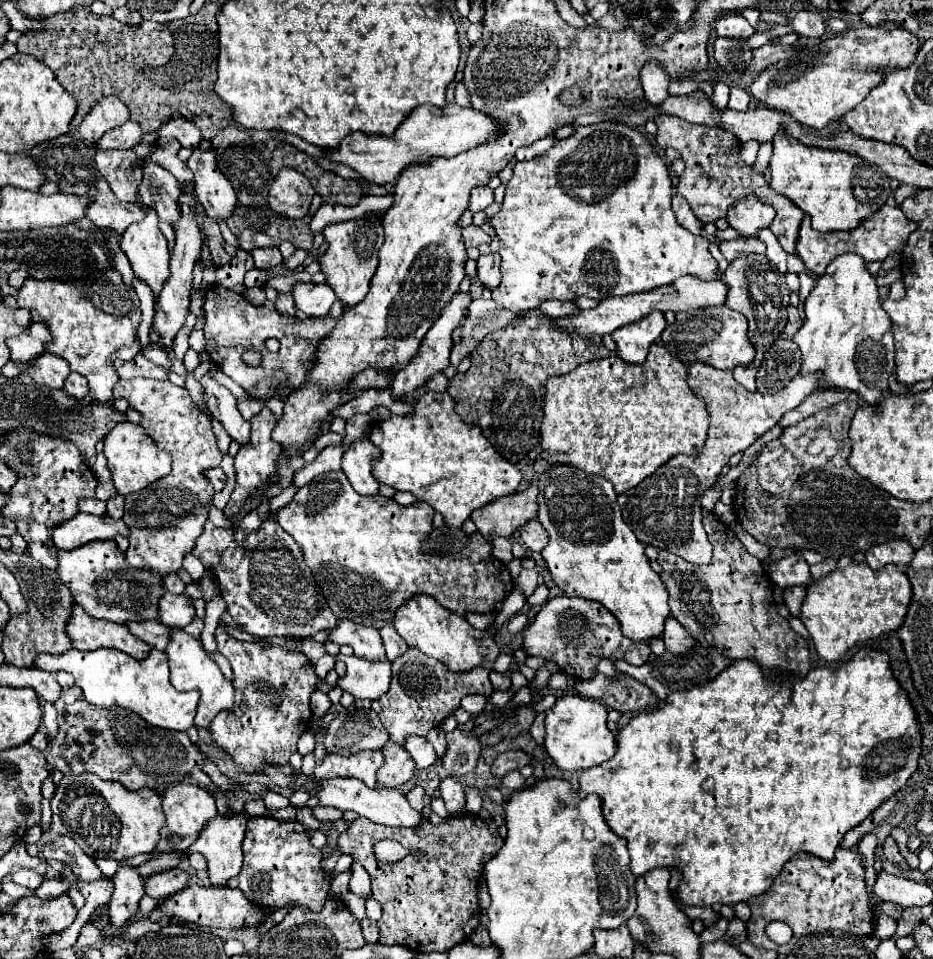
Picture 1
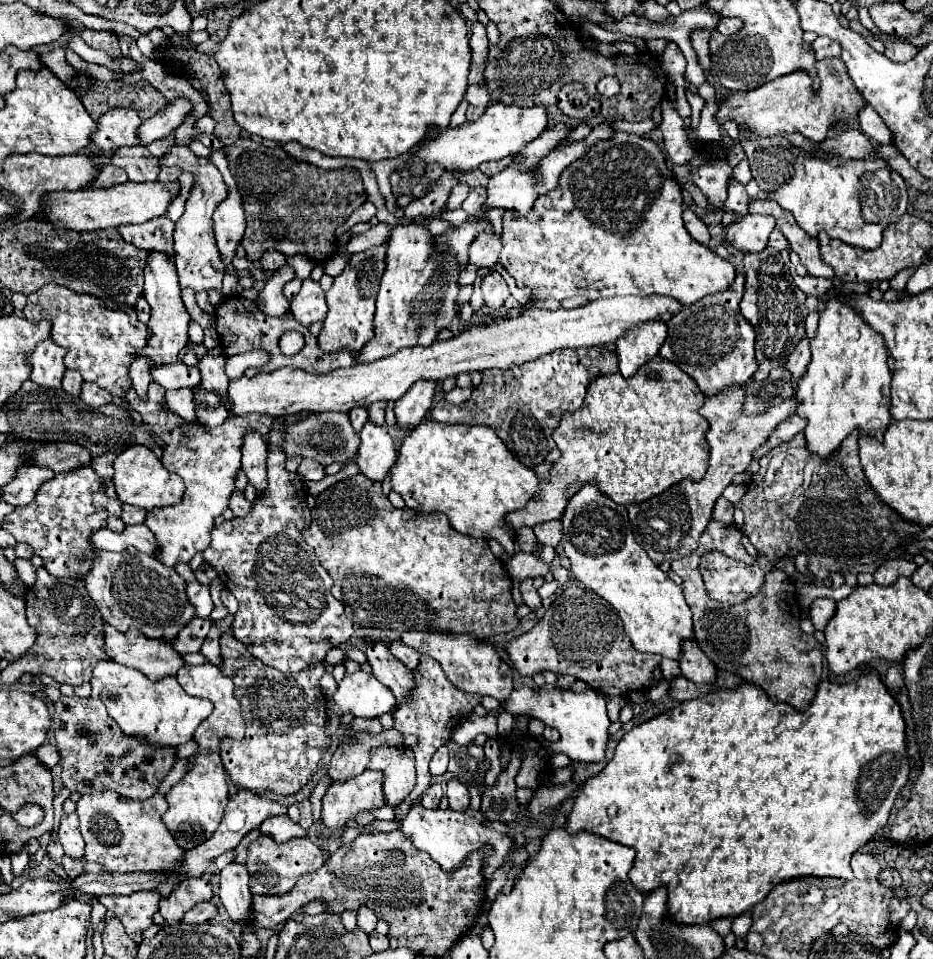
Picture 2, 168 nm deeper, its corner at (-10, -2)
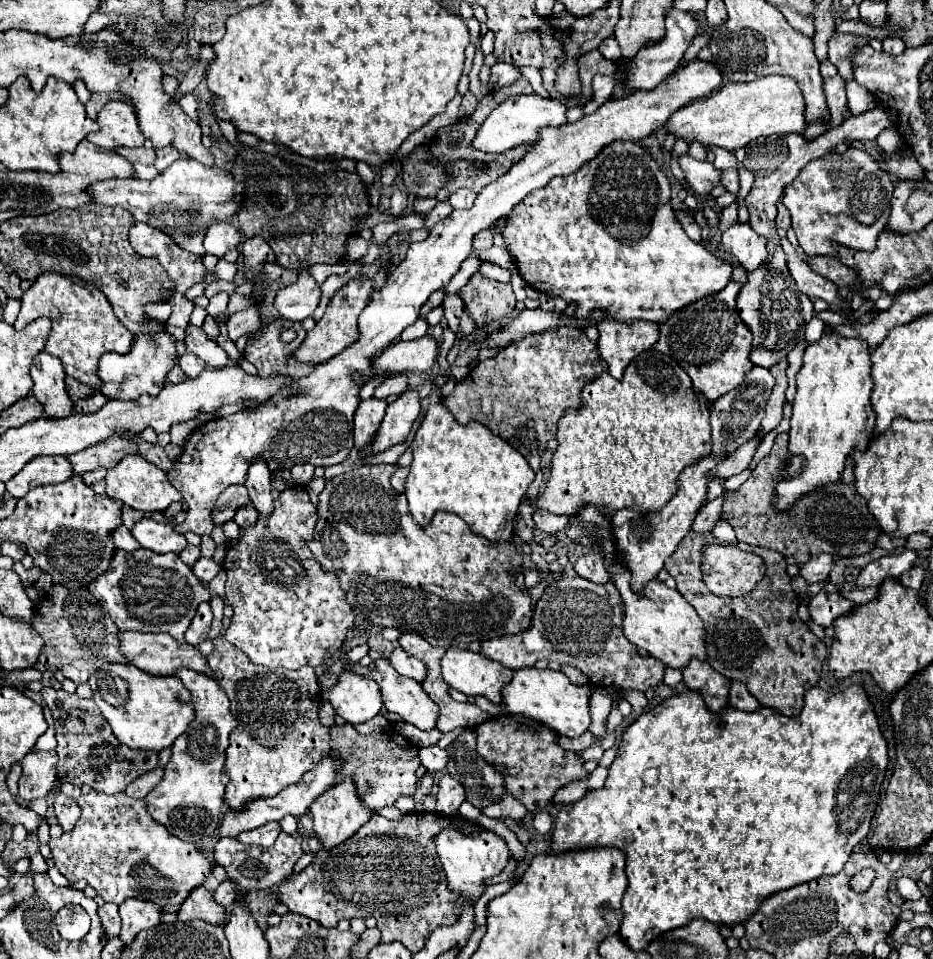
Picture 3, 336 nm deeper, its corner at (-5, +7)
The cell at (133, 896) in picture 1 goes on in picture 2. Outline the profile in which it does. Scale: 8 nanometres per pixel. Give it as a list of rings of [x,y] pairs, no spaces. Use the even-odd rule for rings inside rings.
[[[137,891],[121,899],[109,899],[101,903],[123,923],[127,935],[139,943],[141,933],[153,923],[151,917],[159,909],[159,899],[161,895],[157,891]]]

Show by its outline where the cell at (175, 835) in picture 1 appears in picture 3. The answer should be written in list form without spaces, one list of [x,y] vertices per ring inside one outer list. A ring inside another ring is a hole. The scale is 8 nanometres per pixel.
[[[178,670],[176,676],[192,692],[192,704],[194,704],[194,710],[196,710],[196,718],[190,722],[186,734],[182,734],[182,738],[176,738],[176,742],[172,746],[172,758],[164,766],[162,782],[158,786],[154,786],[144,800],[146,800],[148,814],[158,824],[166,826],[166,830],[170,834],[174,834],[174,836],[178,836],[180,840],[186,840],[186,842],[198,842],[204,836],[212,836],[220,826],[220,808],[224,804],[224,788],[228,784],[228,774],[224,770],[224,760],[226,760],[228,736],[236,728],[236,720],[232,718],[230,702],[228,702],[226,694],[222,692],[222,688],[218,686],[216,680],[206,678],[204,674],[198,674],[198,672],[192,672],[192,670]]]

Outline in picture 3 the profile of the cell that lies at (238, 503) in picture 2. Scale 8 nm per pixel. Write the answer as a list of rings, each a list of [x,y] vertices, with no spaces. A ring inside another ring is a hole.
[[[252,504],[240,508],[234,516],[234,522],[240,526],[240,528],[252,528],[256,522],[258,522],[258,512],[254,510]]]

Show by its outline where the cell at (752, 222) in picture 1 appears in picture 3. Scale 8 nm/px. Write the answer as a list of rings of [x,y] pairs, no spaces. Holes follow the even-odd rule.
[[[734,224],[730,226],[720,240],[718,246],[722,252],[734,256],[734,260],[746,270],[752,272],[766,264],[766,238],[758,236],[750,224]]]

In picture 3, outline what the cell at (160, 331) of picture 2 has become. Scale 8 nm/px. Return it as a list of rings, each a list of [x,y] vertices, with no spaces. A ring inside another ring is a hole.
[[[166,332],[156,334],[156,338],[136,336],[136,342],[128,354],[120,356],[120,354],[108,352],[100,358],[98,378],[102,386],[98,388],[98,392],[102,392],[108,400],[126,400],[126,402],[136,400],[142,394],[150,394],[152,398],[156,398],[164,388],[164,384],[168,382],[166,376],[174,368],[174,360],[176,360],[174,340]]]

